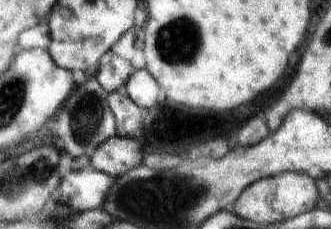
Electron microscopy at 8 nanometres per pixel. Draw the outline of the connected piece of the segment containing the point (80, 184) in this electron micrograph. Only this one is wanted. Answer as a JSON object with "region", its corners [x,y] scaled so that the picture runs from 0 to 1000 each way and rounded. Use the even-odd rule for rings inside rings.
{"region":[[[275,729],[215,747],[184,782],[175,882],[224,921],[296,917],[308,908],[323,830],[347,795],[350,777]]]}

